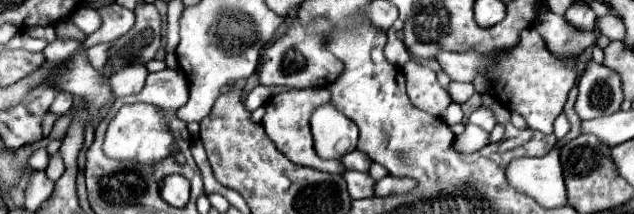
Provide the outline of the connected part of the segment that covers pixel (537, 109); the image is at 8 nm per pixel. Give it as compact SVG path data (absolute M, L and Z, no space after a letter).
M530 27L530 29L524 29L520 33L520 41L512 47L512 49L506 49L504 53L494 53L494 55L482 55L478 51L466 51L466 53L440 53L440 57L436 57L438 63L442 65L442 69L450 75L452 81L474 81L478 75L486 75L486 77L492 77L492 93L500 99L500 103L508 109L508 111L514 111L518 115L524 117L524 121L528 123L530 129L534 131L540 131L540 133L546 133L550 135L554 131L554 119L562 113L564 109L564 103L568 99L568 91L574 87L576 83L576 77L578 77L578 59L576 57L558 57L554 55L546 41L542 39L542 35Z

